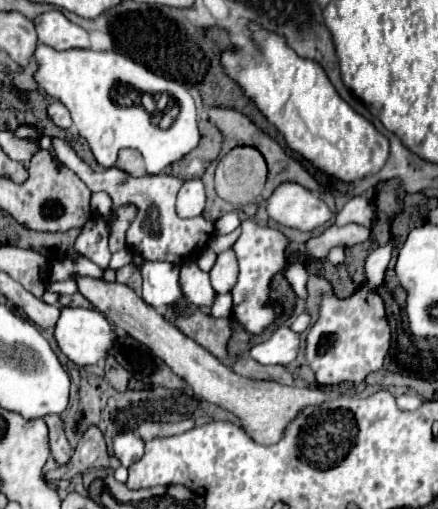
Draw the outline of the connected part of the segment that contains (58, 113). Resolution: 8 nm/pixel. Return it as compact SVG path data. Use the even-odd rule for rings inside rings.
M52 101L52 103L50 103L48 115L50 115L52 121L54 121L58 127L62 127L62 129L68 129L68 127L72 125L72 115L70 115L70 111L66 109L66 105L60 103L60 101Z

